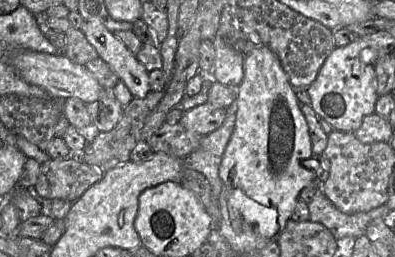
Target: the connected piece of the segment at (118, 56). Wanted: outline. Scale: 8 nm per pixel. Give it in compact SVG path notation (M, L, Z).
M84 21L81 31L133 97L146 98L150 92L149 72L125 44L100 21Z

